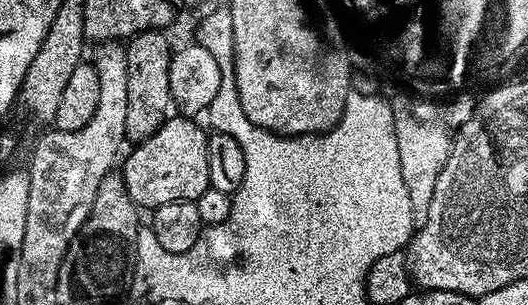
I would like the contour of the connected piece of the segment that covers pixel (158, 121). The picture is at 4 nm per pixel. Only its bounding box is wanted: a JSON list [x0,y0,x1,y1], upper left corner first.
[125,30,175,142]

